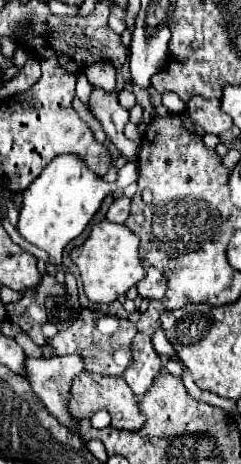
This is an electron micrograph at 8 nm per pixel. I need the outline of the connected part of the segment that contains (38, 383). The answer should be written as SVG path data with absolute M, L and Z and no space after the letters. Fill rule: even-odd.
M61 355L49 359L27 359L27 381L31 383L35 395L47 407L47 411L57 417L61 425L79 433L77 419L69 413L67 401L71 391L71 381L83 371L83 357L79 355ZM51 393L51 395L49 395ZM55 393L55 397L53 397Z

